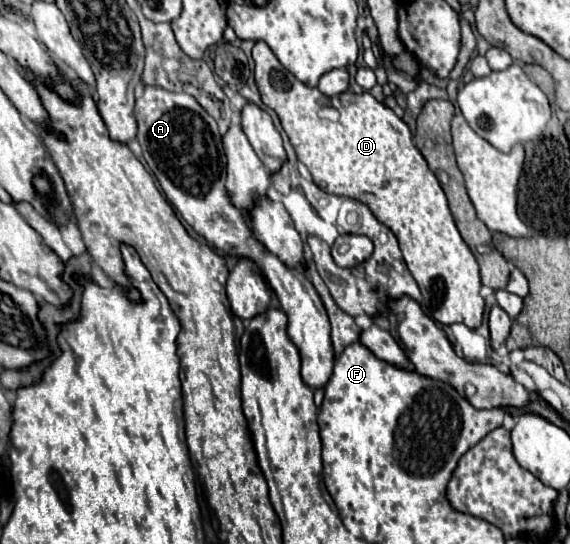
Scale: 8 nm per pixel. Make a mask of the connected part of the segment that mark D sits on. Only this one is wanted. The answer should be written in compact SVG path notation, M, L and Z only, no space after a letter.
M263 41L255 43L253 61L255 61L255 83L259 87L261 99L269 109L273 109L277 113L277 117L279 117L279 121L281 121L285 133L289 135L289 141L297 153L297 159L311 171L315 185L319 189L323 189L325 193L343 195L343 197L351 197L351 199L365 203L373 211L373 215L393 231L393 235L399 241L403 261L405 261L407 269L411 271L413 279L417 281L417 285L423 293L423 301L435 321L439 321L443 325L465 323L469 329L477 329L483 321L485 310L485 301L479 295L481 279L479 279L477 259L471 253L471 249L465 245L465 241L461 239L461 235L453 223L453 217L451 217L451 211L447 205L447 197L445 197L437 177L427 167L427 161L423 159L419 149L413 145L411 131L403 123L403 119L399 119L387 105L377 103L373 97L369 97L371 103L367 101L367 103L345 103L343 105L339 101L337 103L337 111L339 111L337 123L319 119L317 117L319 91L297 81L279 63L279 59L273 55L273 51L267 47L267 43L263 43Z

